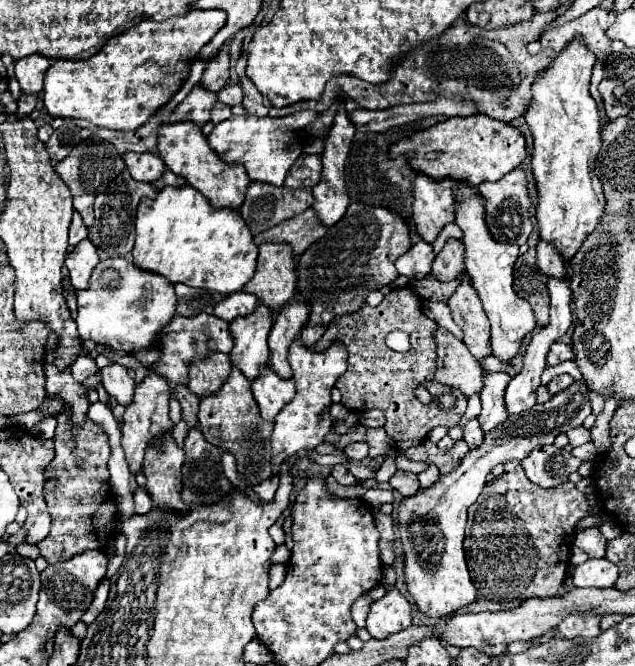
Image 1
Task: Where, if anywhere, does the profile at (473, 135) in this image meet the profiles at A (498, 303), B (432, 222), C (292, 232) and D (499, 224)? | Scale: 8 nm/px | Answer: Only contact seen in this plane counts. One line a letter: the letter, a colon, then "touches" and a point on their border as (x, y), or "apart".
A: touches (464, 182)
B: touches (435, 178)
C: apart
D: touches (500, 178)

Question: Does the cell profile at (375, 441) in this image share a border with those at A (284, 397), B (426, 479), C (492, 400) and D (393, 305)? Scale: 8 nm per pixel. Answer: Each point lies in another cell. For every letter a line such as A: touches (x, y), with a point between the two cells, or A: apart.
A: apart
B: apart
C: apart
D: touches (390, 437)

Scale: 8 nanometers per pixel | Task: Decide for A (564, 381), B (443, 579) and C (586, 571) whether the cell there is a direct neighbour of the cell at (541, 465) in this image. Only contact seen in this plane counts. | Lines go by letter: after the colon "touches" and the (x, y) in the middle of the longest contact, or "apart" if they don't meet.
A: apart
B: touches (534, 448)
C: apart

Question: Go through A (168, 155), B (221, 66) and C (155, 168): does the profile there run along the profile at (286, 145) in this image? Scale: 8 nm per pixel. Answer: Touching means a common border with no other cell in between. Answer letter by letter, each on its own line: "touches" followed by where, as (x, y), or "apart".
A: touches (226, 161)
B: apart
C: apart

